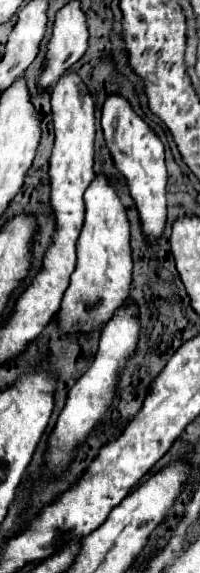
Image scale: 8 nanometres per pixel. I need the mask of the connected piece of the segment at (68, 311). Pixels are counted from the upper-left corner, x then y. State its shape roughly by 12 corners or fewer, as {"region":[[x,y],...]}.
{"region":[[106,174],[86,194],[60,326],[92,332],[128,298],[130,222]]}

